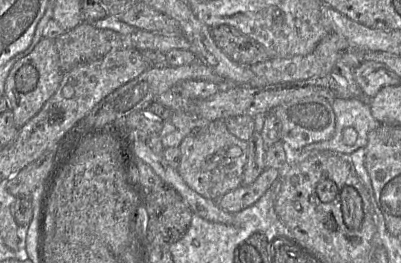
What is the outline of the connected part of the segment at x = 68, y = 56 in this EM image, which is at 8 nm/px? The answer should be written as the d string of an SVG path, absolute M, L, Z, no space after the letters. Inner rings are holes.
M86 21L65 31L54 41L62 74L76 66L96 61L113 50L130 46L126 45L125 36L110 29L96 28Z

